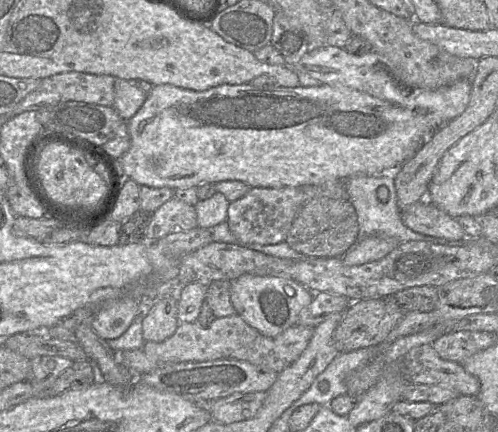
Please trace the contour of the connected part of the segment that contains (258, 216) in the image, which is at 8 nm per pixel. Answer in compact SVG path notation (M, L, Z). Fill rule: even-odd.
M304 185L277 189L262 187L251 188L245 196L231 202L227 210L226 222L231 233L237 239L237 244L241 246L247 244L269 245L284 242L299 211L312 199L319 197L318 189L322 189L322 186Z

